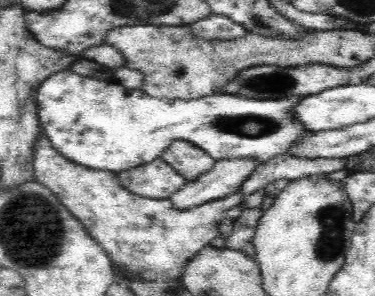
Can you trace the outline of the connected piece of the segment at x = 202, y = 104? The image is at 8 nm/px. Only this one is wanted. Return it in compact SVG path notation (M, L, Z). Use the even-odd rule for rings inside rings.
M67 69L42 80L36 102L43 138L57 155L85 170L117 175L163 160L178 142L189 143L217 161L235 157L268 161L305 133L289 118L291 104L299 98L257 101L211 93L197 99L169 99Z

